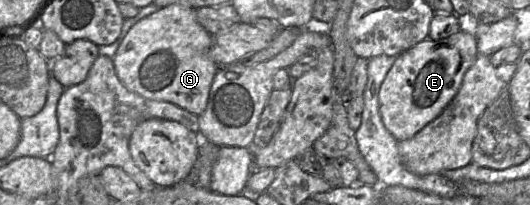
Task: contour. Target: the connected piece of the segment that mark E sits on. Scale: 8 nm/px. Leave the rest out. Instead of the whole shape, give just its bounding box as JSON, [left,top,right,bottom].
[379,30,478,142]

